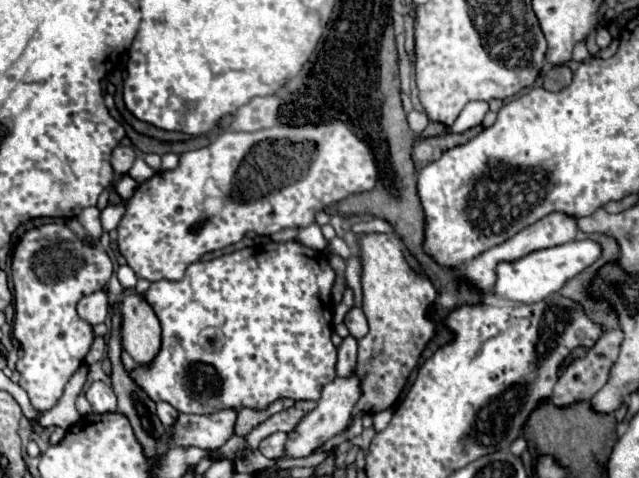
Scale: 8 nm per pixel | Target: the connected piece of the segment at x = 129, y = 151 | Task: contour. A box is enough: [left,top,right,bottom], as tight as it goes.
[110,146,136,176]

